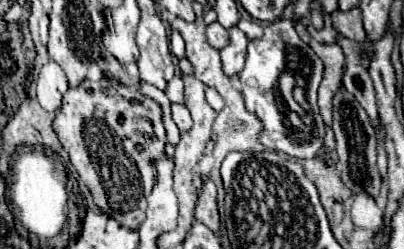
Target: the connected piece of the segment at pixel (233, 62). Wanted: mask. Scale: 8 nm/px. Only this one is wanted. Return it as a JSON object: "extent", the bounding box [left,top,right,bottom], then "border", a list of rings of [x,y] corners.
{"extent":[220,26,248,76],"border":[[[238,26],[228,28],[228,32],[230,32],[230,44],[220,50],[220,56],[222,56],[224,72],[228,76],[236,76],[244,68],[248,38],[244,36],[244,32],[240,32]]]}

